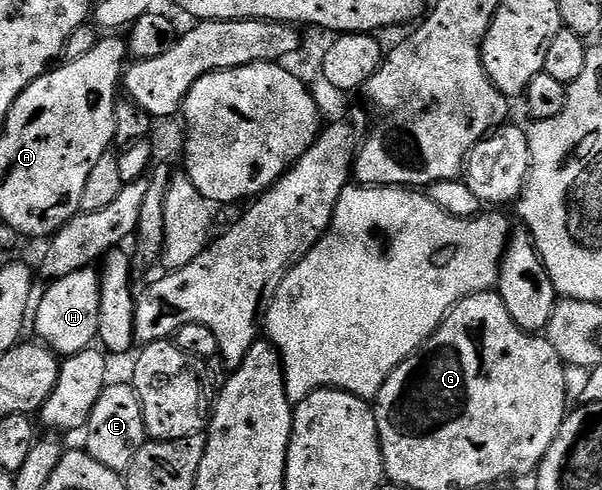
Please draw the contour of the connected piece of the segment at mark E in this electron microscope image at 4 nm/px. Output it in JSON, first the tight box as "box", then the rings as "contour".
{"box":[82,382,148,472],"contour":[[[123,382],[109,384],[101,392],[101,400],[93,404],[93,412],[89,416],[82,435],[82,445],[89,456],[97,460],[97,464],[105,464],[105,468],[126,472],[133,464],[133,456],[148,441],[145,428],[145,416],[141,412],[141,400],[137,396],[134,385]]]}

